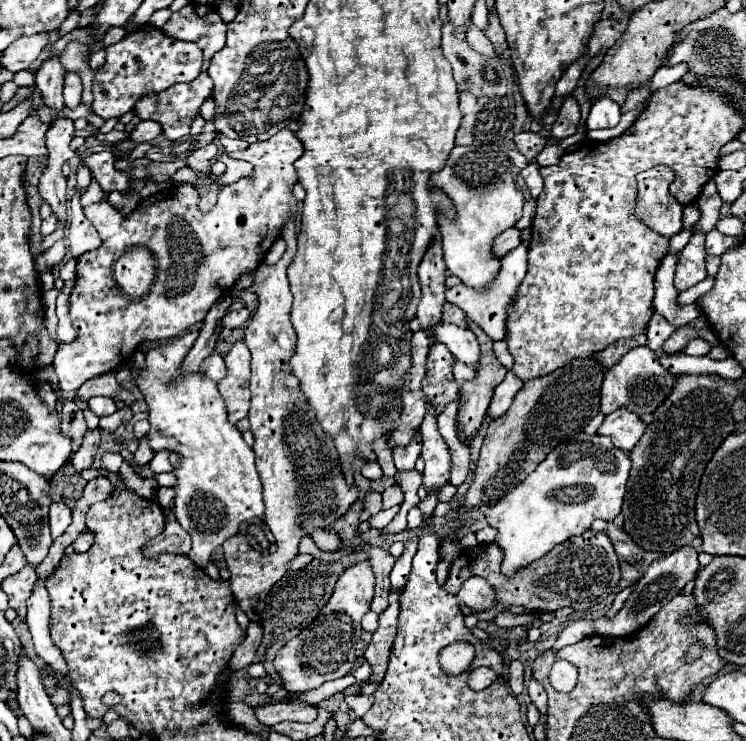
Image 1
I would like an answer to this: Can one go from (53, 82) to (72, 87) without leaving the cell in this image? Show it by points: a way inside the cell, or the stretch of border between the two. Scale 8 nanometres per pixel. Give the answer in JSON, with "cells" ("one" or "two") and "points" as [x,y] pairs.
{"cells":"two","points":[[66,71],[63,82],[63,96],[66,107]]}

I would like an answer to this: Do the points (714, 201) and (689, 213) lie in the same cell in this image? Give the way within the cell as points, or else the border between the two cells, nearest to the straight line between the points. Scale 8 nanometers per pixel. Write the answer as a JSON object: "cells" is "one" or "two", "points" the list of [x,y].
{"cells":"two","points":[[694,229],[694,227],[697,225],[697,222],[699,222],[699,220],[701,219],[701,211],[699,210],[699,207],[696,205],[695,202]]}

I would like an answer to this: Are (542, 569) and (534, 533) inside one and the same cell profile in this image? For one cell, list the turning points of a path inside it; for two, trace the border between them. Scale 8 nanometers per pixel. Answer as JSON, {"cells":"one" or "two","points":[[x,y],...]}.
{"cells":"two","points":[[515,574],[530,567],[537,560],[543,559],[553,548],[558,547],[559,544],[563,545],[565,542]]}

